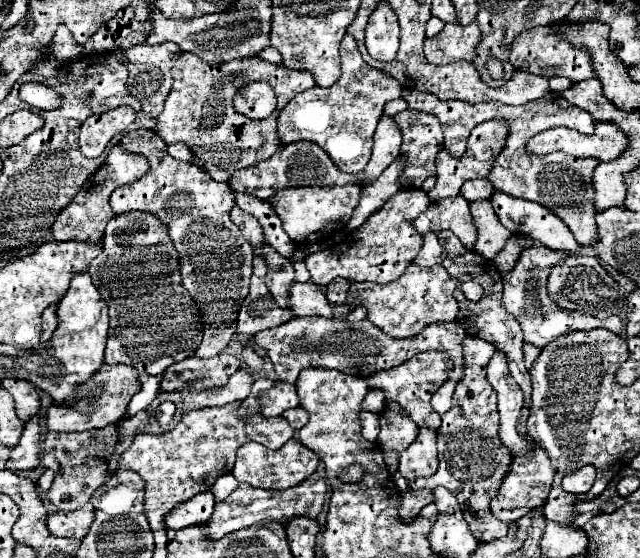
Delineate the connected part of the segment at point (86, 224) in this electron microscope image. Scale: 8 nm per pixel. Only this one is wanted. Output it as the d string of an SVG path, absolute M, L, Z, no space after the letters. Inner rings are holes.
M116 143L110 149L110 155L102 163L100 169L82 185L82 191L78 191L78 195L60 211L60 215L56 217L56 221L50 229L52 237L56 241L94 241L94 243L100 241L108 219L114 217L114 211L108 205L112 191L120 185L140 179L146 171L148 171L148 161L144 161L144 157L140 157L136 153L128 153L120 143Z

